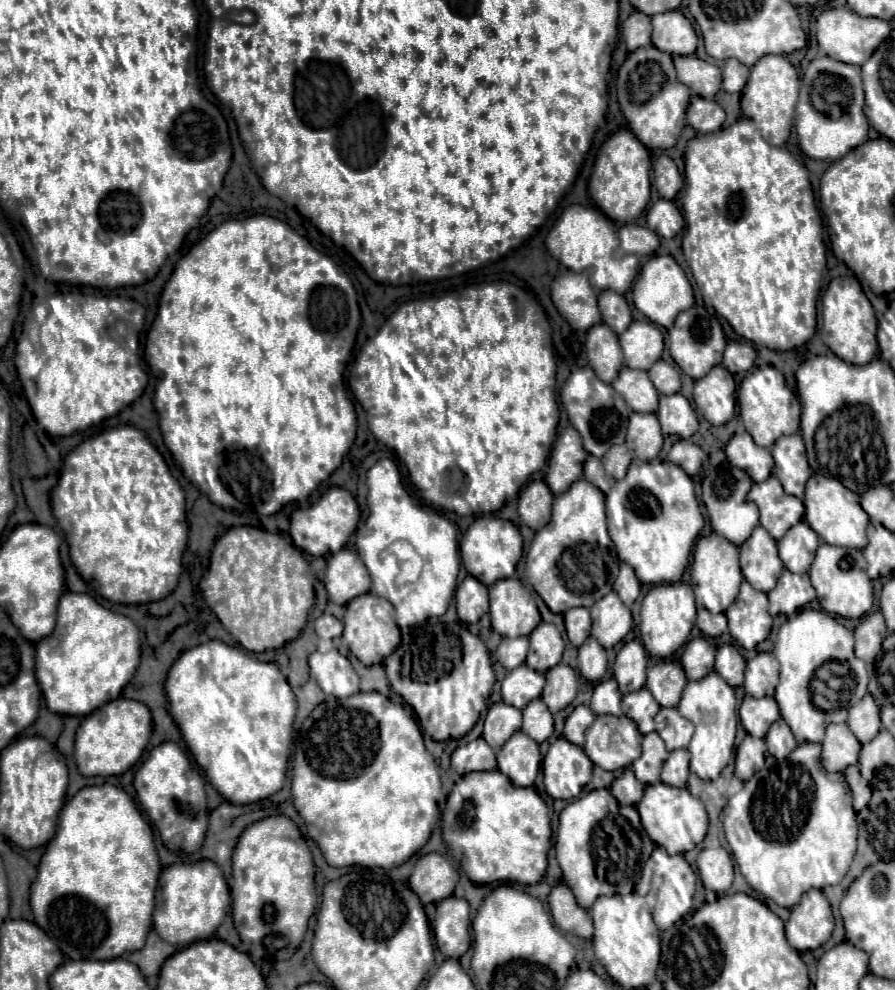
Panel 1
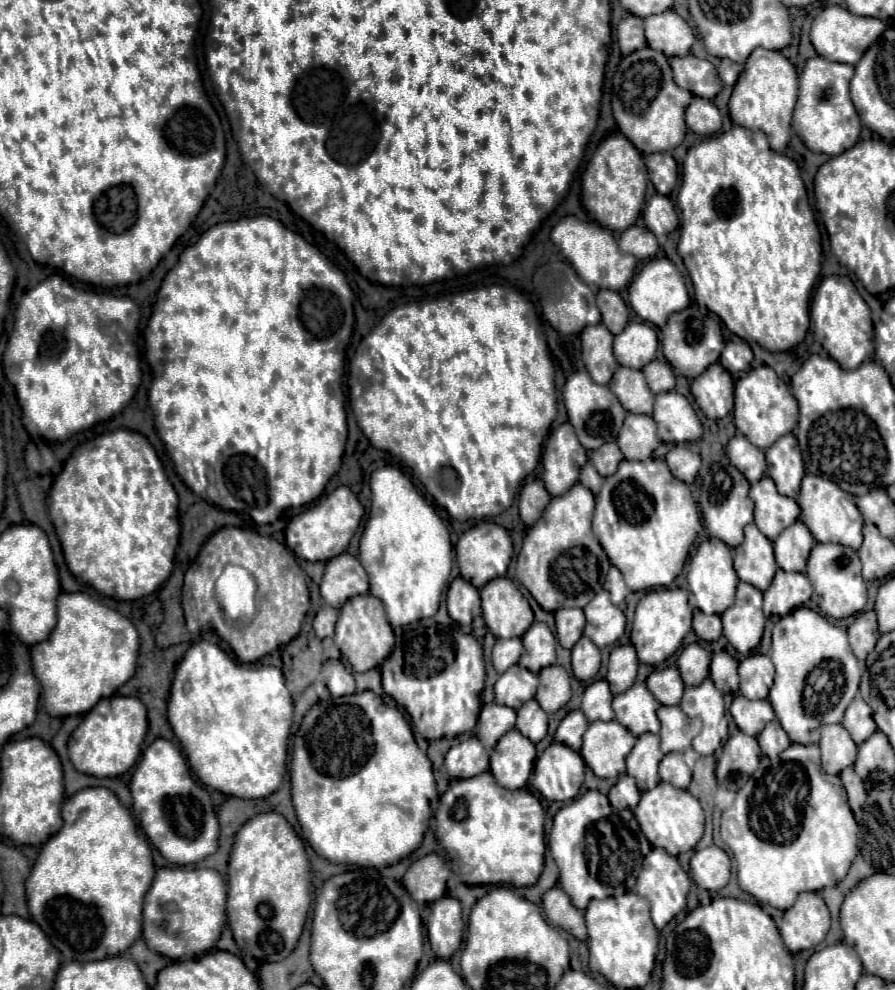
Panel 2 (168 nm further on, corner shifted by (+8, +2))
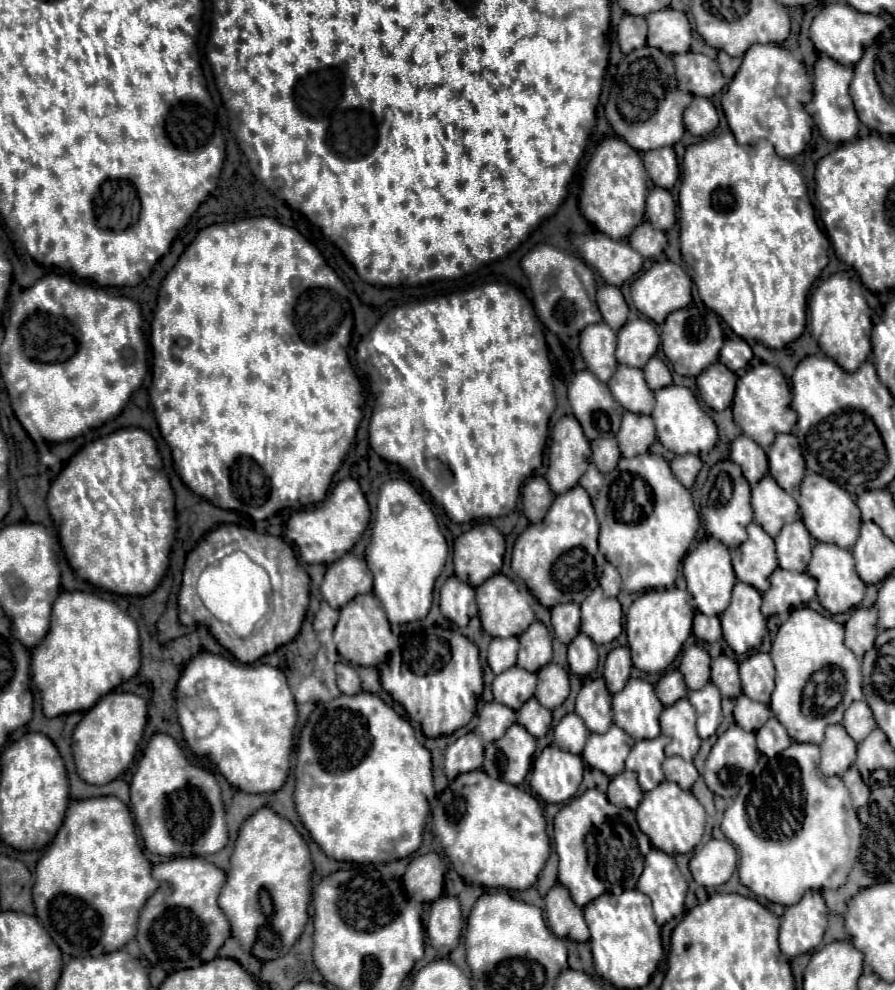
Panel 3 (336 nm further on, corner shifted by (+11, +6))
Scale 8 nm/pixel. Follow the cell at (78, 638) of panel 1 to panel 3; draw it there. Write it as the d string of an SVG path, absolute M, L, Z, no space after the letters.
M62 591L52 609L52 625L44 641L32 651L32 681L42 695L42 711L46 717L88 711L98 699L124 681L132 679L140 669L140 637L136 621L126 615L114 601L106 601L93 593Z

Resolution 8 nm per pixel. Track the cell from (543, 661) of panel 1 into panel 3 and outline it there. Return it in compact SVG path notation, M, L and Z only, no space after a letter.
M534 621L518 639L518 667L536 673L552 661L552 635L540 621Z

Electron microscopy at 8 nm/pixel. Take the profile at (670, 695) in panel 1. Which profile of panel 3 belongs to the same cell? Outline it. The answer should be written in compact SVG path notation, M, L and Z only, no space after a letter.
M680 671L666 673L666 675L656 683L656 695L658 695L658 699L662 701L664 707L674 705L678 699L686 697L686 693L688 693L688 687L686 687Z

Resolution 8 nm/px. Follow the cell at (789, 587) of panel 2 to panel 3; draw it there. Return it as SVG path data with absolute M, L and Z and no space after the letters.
M776 569L770 575L770 589L762 595L762 613L764 617L780 615L792 607L804 605L816 597L816 583L808 573L790 573Z

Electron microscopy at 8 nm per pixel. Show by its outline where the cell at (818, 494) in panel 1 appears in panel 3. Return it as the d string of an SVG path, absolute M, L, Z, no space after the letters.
M806 475L800 487L798 505L800 505L802 521L814 539L824 541L824 543L834 543L842 549L854 547L858 539L858 531L860 531L860 511L846 489L838 487L836 483L820 475Z

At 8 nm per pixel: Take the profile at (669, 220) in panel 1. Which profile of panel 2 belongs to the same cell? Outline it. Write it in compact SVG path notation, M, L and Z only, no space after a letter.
M653 195L647 201L647 205L643 209L643 221L649 227L649 231L653 231L657 237L675 231L679 225L675 207L669 201L669 197L665 197L665 195Z

